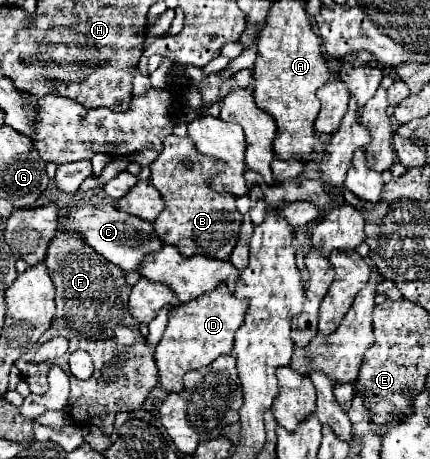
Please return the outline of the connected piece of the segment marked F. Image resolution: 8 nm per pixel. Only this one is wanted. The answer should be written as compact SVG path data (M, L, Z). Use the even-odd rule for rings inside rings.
M58 232L54 236L54 240L50 242L48 250L46 250L46 258L44 264L50 272L50 278L56 286L56 314L54 320L50 324L50 328L42 334L42 338L38 340L38 344L54 338L54 336L64 336L70 346L68 346L68 354L72 354L74 350L84 350L92 356L94 360L94 374L88 380L78 380L72 374L70 376L70 400L66 412L72 416L72 420L76 424L86 424L86 426L98 426L106 436L112 434L112 426L114 426L114 416L118 412L132 412L136 408L142 406L142 402L146 400L146 396L150 394L150 390L156 386L158 382L158 370L152 358L152 348L146 346L144 336L140 334L140 324L130 316L128 312L128 296L130 296L130 286L126 284L124 272L120 268L116 268L114 264L106 262L104 256L98 256L94 252L94 248L90 248L90 244L86 244L80 236L74 236L72 232ZM106 362L120 362L126 364L122 366L122 374L118 378L114 378L110 384L106 384L100 378L100 368Z

